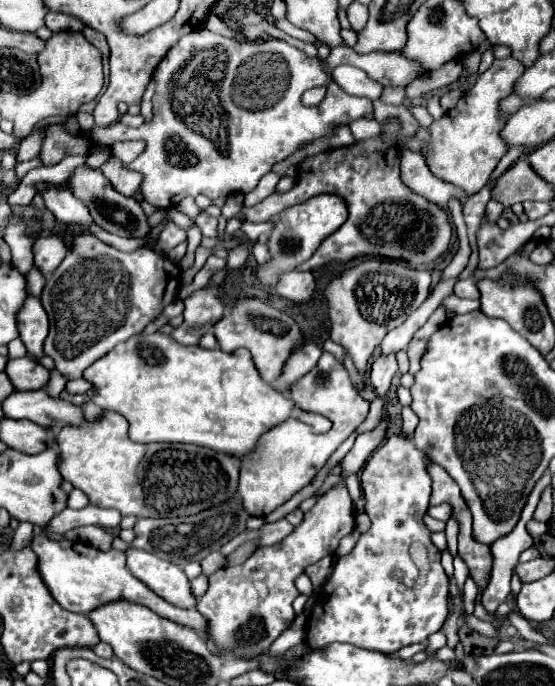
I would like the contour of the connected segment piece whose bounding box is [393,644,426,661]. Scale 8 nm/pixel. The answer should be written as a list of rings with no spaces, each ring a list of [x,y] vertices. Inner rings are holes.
[[[413,644],[407,647],[402,648],[401,650],[399,650],[398,652],[393,654],[393,657],[396,657],[398,659],[402,659],[402,660],[411,660],[412,657],[420,652],[420,651],[424,651],[426,649],[426,646],[423,644]]]

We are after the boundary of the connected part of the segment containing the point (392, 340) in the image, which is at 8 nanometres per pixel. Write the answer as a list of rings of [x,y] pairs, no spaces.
[[[454,279],[444,281],[444,283],[440,281],[440,283],[436,285],[436,289],[432,291],[432,295],[430,295],[400,327],[396,327],[394,331],[390,331],[390,333],[384,337],[384,341],[382,341],[382,345],[380,345],[382,355],[390,355],[390,353],[396,353],[396,351],[400,351],[400,349],[406,349],[408,343],[410,343],[410,339],[414,337],[414,333],[426,323],[426,319],[434,313],[434,309],[442,303],[442,299],[452,293],[454,283],[456,283]]]

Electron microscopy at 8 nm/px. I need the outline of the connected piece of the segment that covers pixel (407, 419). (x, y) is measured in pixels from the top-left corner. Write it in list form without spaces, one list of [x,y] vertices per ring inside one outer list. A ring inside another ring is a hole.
[[[404,407],[404,411],[402,411],[402,419],[404,419],[404,427],[402,427],[402,435],[406,435],[406,437],[412,437],[412,433],[414,433],[414,429],[416,429],[416,423],[418,423],[418,419],[416,419],[416,415],[408,409],[408,407]]]

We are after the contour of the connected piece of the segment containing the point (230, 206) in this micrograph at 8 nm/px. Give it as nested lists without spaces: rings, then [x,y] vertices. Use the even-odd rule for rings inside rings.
[[[240,193],[238,195],[230,195],[226,205],[222,207],[222,217],[226,217],[226,219],[236,217],[240,213],[240,209],[242,209],[242,199],[244,199],[244,195],[240,195]]]

